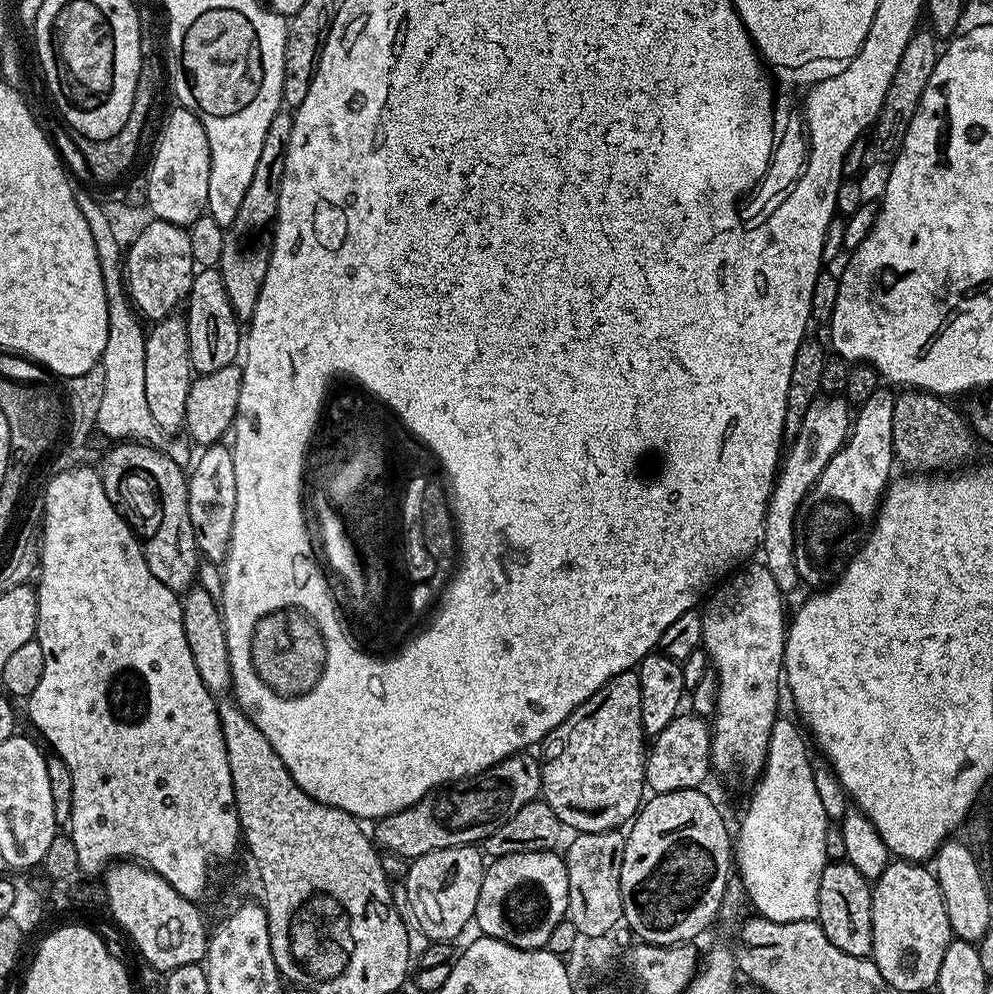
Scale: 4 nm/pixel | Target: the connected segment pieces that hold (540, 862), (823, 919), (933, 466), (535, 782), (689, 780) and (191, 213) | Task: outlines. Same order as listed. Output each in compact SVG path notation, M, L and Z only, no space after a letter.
M555 851L523 852L509 856L497 856L485 867L482 878L482 894L478 894L478 906L474 917L479 935L489 936L522 950L547 948L554 928L568 916L570 883L567 878L565 857Z
M829 862L822 871L818 887L818 923L826 938L830 938L838 950L855 956L871 957L872 884L847 862Z
M903 389L895 395L892 450L899 465L916 474L928 474L924 472L952 468L973 456L977 444L975 435L961 411L959 414L949 404L947 399L920 389Z
M532 754L508 756L502 762L498 762L485 772L480 772L477 776L469 776L467 780L458 780L454 786L441 786L434 792L426 793L414 806L375 821L375 843L385 853L396 853L405 858L415 858L434 850L483 842L490 833L498 830L498 826L502 826L502 822L506 822L506 818L514 818L514 814L518 814L518 810L522 810L522 806L526 806L526 802L535 800L541 795L541 761L535 755L534 757L528 755Z
M688 712L679 713L665 730L653 737L645 766L647 789L655 795L703 785L711 771L711 727L703 718Z
M179 106L164 120L156 153L152 156L152 169L146 172L148 180L147 211L157 220L187 226L208 207L210 182L210 150L202 122L188 108Z

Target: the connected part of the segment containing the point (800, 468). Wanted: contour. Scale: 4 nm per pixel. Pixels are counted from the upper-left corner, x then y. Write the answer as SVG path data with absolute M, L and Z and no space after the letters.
M817 397L811 402L804 414L798 436L790 442L789 452L785 453L773 484L771 498L768 499L767 513L764 515L764 530L761 536L762 562L770 570L780 592L790 594L800 584L797 568L794 566L794 518L798 506L805 500L806 494L821 477L826 465L847 440L851 431L852 410L844 397Z

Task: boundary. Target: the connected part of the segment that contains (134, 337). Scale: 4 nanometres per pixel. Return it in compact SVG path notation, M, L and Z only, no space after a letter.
M77 189L75 202L78 203L78 208L86 218L93 235L108 303L108 333L106 350L102 357L106 372L106 388L103 391L102 406L98 409L95 427L102 435L109 436L112 442L156 442L156 439L161 439L162 433L154 418L150 418L150 406L146 406L146 328L145 325L140 325L141 317L126 291L122 247L114 239L99 201L96 202L86 191Z

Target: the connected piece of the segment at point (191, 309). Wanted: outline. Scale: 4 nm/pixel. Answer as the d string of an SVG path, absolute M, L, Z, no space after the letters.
M200 268L193 275L192 288L186 297L187 306L186 319L193 373L212 374L216 370L222 370L222 366L237 363L242 352L242 324L236 319L230 306L230 298L226 294L226 286L216 268Z

